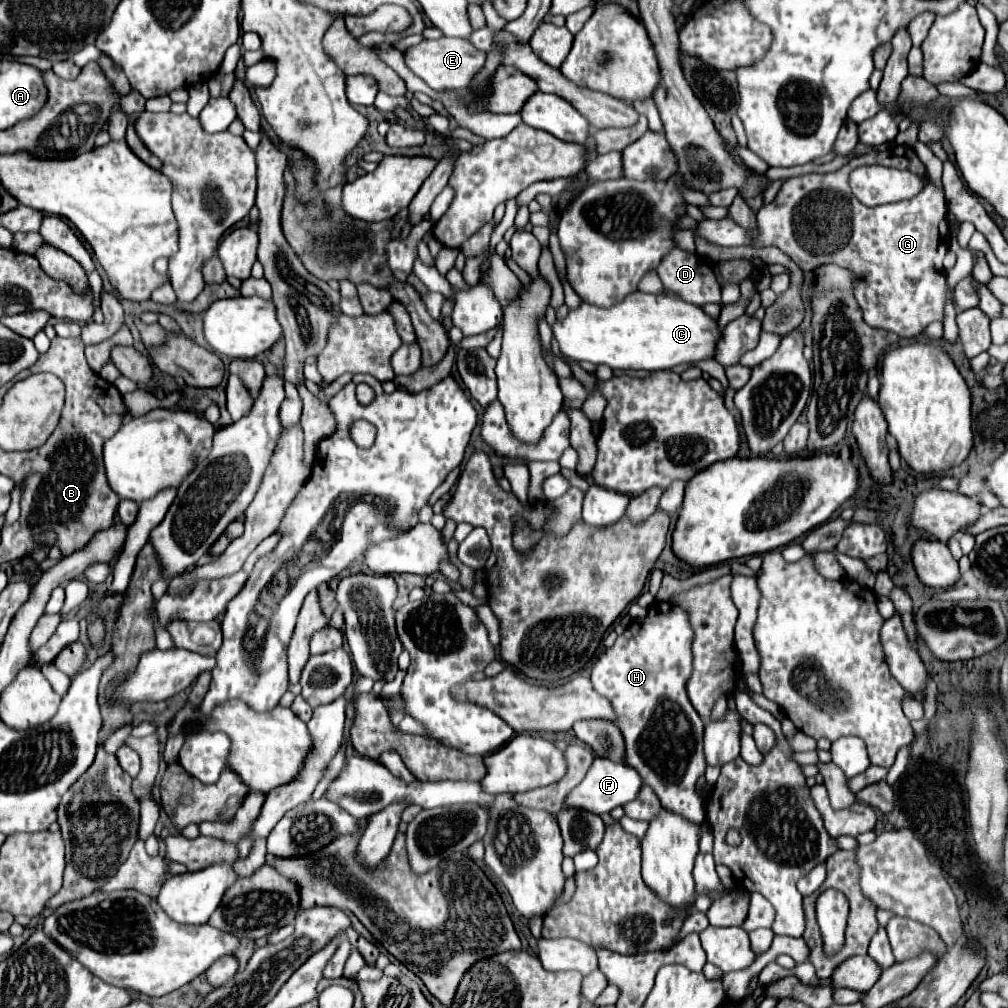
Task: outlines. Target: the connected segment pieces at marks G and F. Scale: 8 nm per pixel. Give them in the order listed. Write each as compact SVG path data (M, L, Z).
M893 146L887 152L869 152L859 158L853 158L847 166L843 166L837 172L831 174L805 174L797 178L789 178L777 198L769 204L765 204L757 214L757 230L749 232L741 228L733 218L723 220L703 220L699 224L699 234L719 246L743 246L753 244L755 248L761 246L777 246L781 248L801 270L815 270L823 264L837 264L841 268L851 270L855 274L855 298L863 310L865 322L873 328L885 328L901 338L917 338L923 334L923 330L939 320L945 320L945 302L947 302L947 286L945 286L945 268L943 268L943 256L949 246L949 224L947 224L947 202L945 194L935 188L931 180L927 180L927 186L923 192L919 192L911 200L903 200L897 204L883 204L869 208L861 204L857 198L853 198L853 192L847 184L847 178L851 170L863 164L881 164L889 168L901 168L919 172L925 180L929 178L925 172L923 162L917 158L913 148L907 146Z
M595 758L587 776L575 786L575 790L571 790L567 794L565 806L589 810L589 812L595 812L595 814L601 816L601 814L611 812L617 806L623 806L623 804L635 800L641 786L643 786L643 782L641 782L641 776L637 774L635 768L625 766L625 764L617 764L617 762L611 762L611 760L605 760L605 758Z

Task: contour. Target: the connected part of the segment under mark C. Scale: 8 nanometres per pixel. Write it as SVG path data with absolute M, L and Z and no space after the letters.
M633 292L611 308L597 308L583 302L577 310L569 310L563 322L557 320L553 332L559 350L577 362L603 362L613 370L647 372L715 358L715 344L721 340L719 322L705 314L701 306L683 302L675 296L647 292Z

